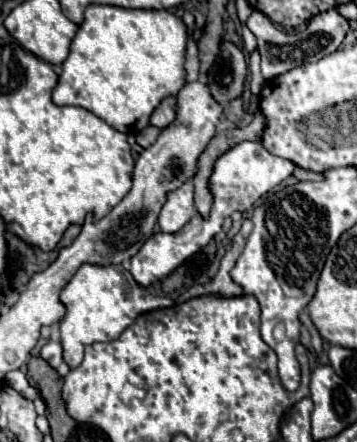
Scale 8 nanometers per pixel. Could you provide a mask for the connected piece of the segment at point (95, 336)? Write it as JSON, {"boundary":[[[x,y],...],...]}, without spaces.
{"boundary":[[[82,264],[74,278],[64,286],[60,298],[66,306],[66,316],[60,320],[60,334],[64,346],[64,362],[76,368],[84,358],[84,346],[94,342],[110,342],[118,338],[140,314],[168,306],[170,300],[154,296],[140,286],[134,276],[122,266],[94,266]]]}

